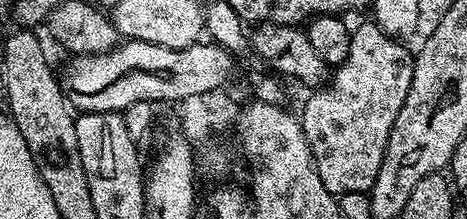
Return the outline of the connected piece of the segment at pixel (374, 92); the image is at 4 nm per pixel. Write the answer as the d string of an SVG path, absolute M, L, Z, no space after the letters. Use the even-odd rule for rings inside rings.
M374 22L367 23L351 29L350 52L343 62L335 65L327 83L311 93L312 97L304 104L304 116L299 117L316 163L318 178L322 178L322 186L337 198L351 192L371 193L382 166L394 118L398 118L398 110L402 110L402 102L406 102L406 94L410 94L410 78L414 78L414 56L411 51L408 53L404 45L407 43L388 36Z

